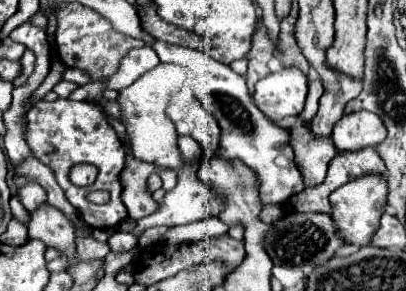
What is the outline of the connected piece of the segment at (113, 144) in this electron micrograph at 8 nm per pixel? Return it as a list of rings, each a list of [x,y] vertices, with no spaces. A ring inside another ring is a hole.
[[[56,99],[54,103],[40,101],[28,111],[28,133],[26,143],[32,155],[52,169],[57,183],[64,189],[68,201],[78,209],[82,219],[94,229],[106,229],[120,225],[128,213],[122,203],[122,171],[126,167],[126,151],[124,145],[106,119],[104,109],[92,101],[70,101]],[[76,163],[92,163],[98,167],[98,177],[92,187],[76,187],[68,179],[68,171]],[[90,191],[108,191],[110,203],[96,205],[88,201]]]

